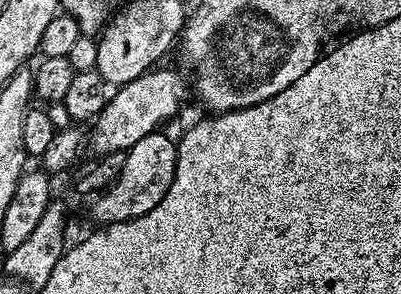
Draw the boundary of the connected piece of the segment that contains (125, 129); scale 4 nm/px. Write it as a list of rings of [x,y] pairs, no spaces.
[[[145,71],[140,77],[121,84],[118,91],[109,96],[104,109],[97,119],[93,120],[94,147],[98,153],[112,151],[129,151],[140,137],[148,137],[153,131],[159,130],[178,110],[188,95],[188,83],[181,79],[174,71]]]

